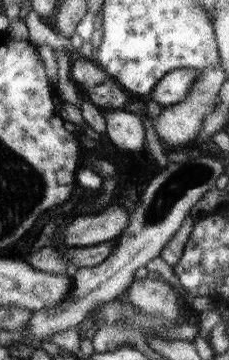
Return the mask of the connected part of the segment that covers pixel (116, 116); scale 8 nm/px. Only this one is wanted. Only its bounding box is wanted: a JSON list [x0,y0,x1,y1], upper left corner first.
[102,109,147,152]

